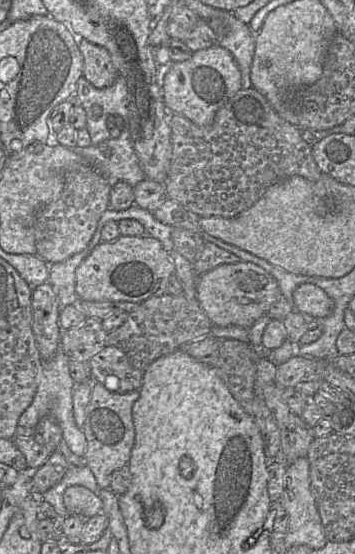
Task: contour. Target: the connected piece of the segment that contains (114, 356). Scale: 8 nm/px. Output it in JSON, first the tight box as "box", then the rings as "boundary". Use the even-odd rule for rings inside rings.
{"box":[90,346,143,391],"boundary":[[[105,346],[99,353],[92,357],[90,360],[92,378],[104,385],[108,376],[115,376],[120,381],[127,380],[132,384],[133,391],[139,391],[143,383],[143,373],[136,370],[130,363],[126,354],[113,346]]]}

